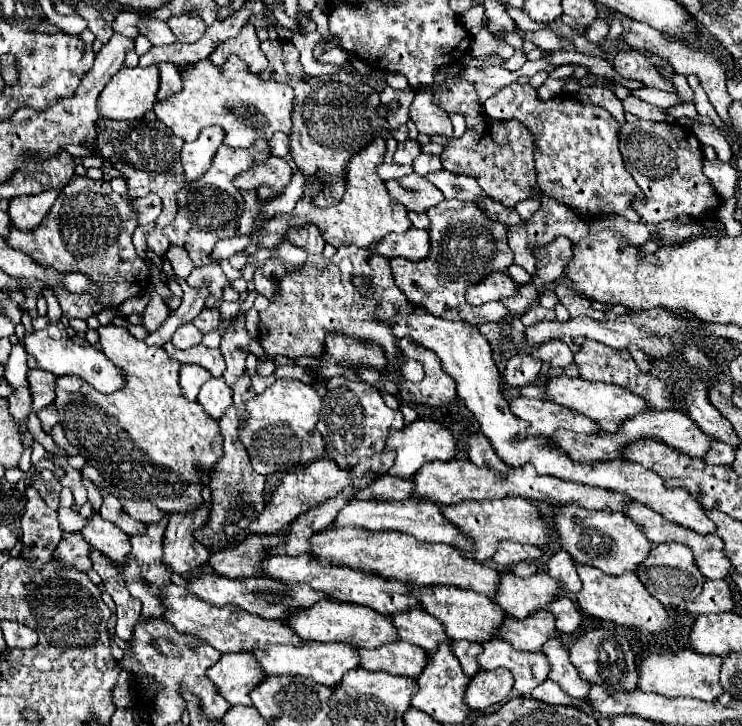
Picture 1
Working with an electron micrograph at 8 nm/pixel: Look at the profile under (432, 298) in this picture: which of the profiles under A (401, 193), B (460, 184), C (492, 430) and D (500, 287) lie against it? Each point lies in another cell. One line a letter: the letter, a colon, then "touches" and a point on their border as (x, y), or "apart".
A: touches (434, 205)
B: touches (461, 201)
C: touches (446, 319)
D: touches (478, 284)

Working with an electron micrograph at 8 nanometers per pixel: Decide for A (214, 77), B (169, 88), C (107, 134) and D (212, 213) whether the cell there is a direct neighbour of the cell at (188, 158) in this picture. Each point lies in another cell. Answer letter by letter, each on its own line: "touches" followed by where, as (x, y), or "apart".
A: touches (207, 127)
B: apart
C: touches (181, 162)
D: touches (208, 166)

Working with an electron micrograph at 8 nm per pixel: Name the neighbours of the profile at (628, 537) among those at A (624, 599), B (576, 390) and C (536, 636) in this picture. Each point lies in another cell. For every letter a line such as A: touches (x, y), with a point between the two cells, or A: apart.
A: touches (603, 571)
B: apart
C: apart

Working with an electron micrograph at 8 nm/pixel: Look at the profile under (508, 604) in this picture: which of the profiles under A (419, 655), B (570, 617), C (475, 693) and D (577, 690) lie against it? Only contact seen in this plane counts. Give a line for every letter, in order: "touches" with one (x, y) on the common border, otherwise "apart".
A: apart
B: touches (552, 600)
C: apart
D: apart

